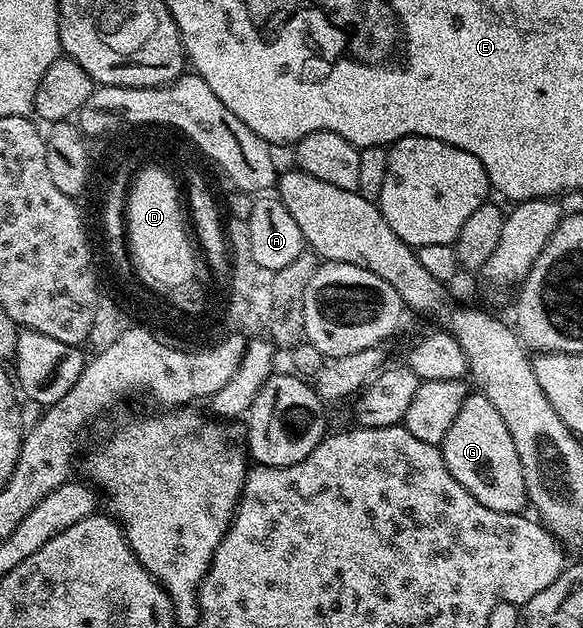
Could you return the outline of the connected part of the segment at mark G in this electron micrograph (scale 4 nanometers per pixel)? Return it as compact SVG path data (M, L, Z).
M481 392L468 393L465 404L461 404L461 412L457 412L449 432L445 432L441 449L445 464L457 484L481 500L485 508L510 514L521 514L528 509L521 456L517 456L517 444L513 444L513 436L509 436L509 428L505 420L501 420L501 412L493 408L493 400Z

